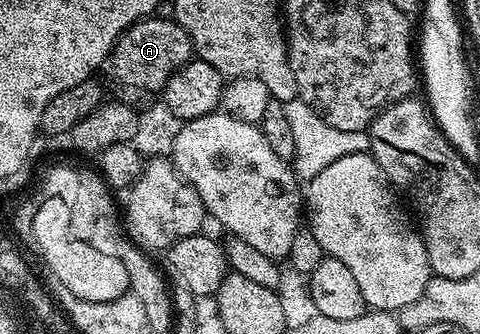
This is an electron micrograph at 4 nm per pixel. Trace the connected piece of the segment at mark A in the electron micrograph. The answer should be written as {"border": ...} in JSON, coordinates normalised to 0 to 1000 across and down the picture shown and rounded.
{"border":[[[315,48],[292,66],[281,66],[246,111],[246,129],[229,159],[225,198],[238,207],[238,222],[263,257],[279,269],[321,269],[335,275],[354,231],[392,183],[404,162],[404,138],[396,129],[392,96],[360,51],[329,54]]]}

